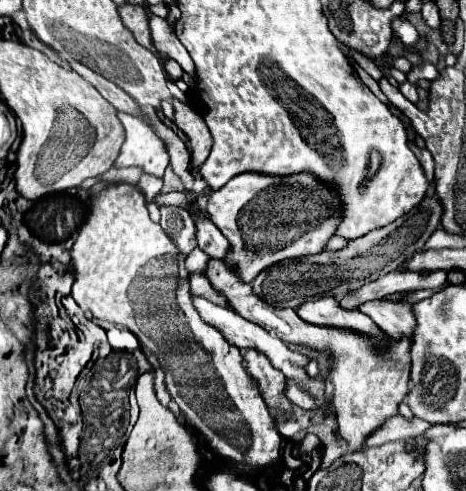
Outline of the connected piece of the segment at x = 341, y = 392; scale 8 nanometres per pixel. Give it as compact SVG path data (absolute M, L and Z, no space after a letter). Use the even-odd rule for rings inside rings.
M211 258L205 276L213 284L217 292L221 292L227 298L227 304L231 306L233 312L237 312L241 318L265 328L273 336L281 338L283 342L295 342L303 344L309 348L321 348L329 350L333 354L333 368L327 376L327 380L333 382L335 392L333 392L333 408L335 416L339 422L339 436L347 442L349 452L361 450L365 444L365 438L373 434L387 418L399 414L399 404L401 400L409 394L409 368L411 368L411 358L409 358L409 340L401 340L393 344L393 356L377 356L373 348L369 348L369 340L361 340L359 336L353 336L351 332L337 332L337 328L317 328L315 324L305 324L295 310L283 310L283 308L273 308L265 304L261 298L253 296L251 288L235 276L221 260Z

